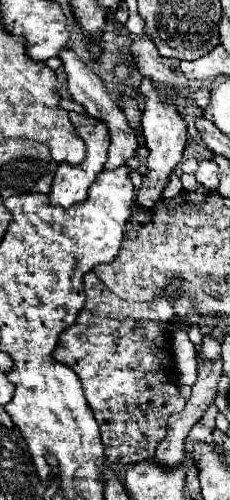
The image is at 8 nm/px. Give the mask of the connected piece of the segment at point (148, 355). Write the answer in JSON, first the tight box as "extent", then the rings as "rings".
{"extent":[54,271,186,465],"rings":[[[90,271],[84,275],[86,305],[80,311],[76,325],[68,327],[54,351],[58,363],[68,365],[82,381],[88,405],[100,425],[104,455],[110,463],[136,465],[152,459],[156,445],[166,435],[166,421],[172,413],[184,409],[186,399],[178,391],[178,373],[172,353],[172,337],[166,335],[166,323],[174,317],[172,303],[166,297],[154,297],[150,303],[128,303],[108,291],[102,281]]]}

